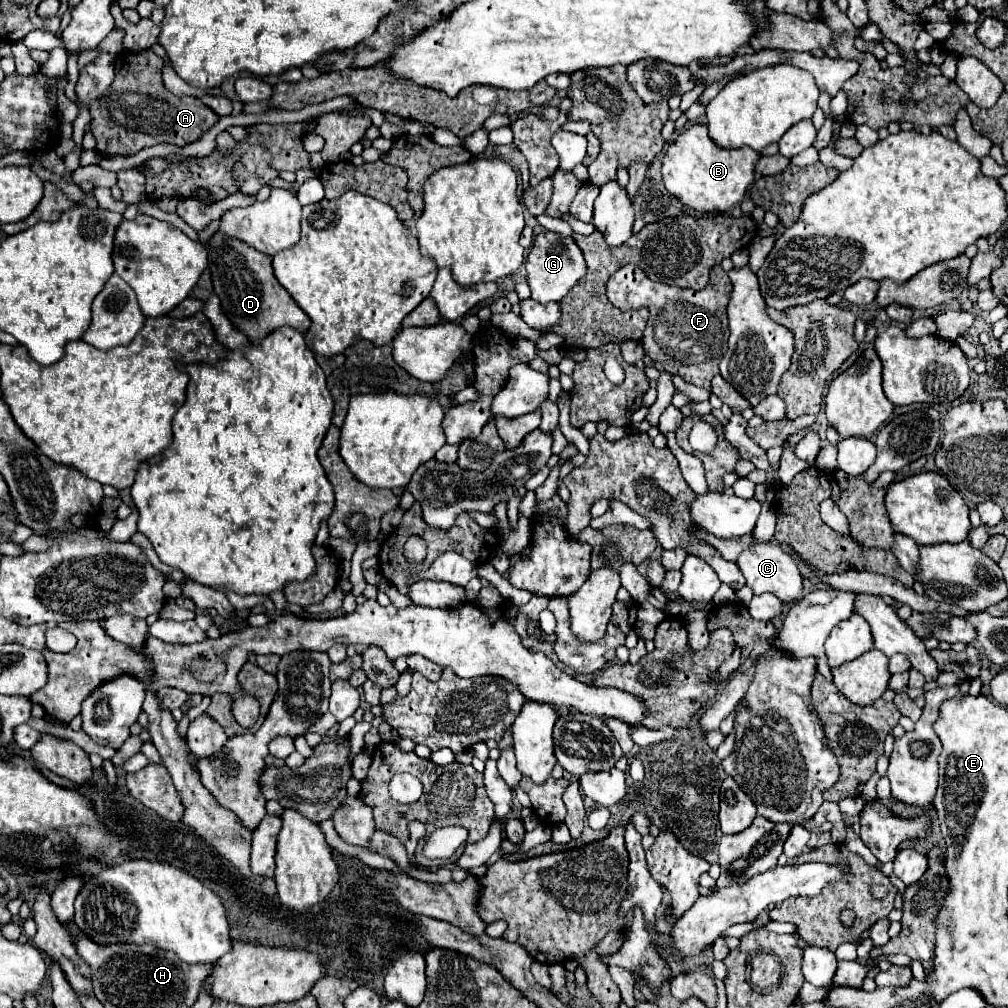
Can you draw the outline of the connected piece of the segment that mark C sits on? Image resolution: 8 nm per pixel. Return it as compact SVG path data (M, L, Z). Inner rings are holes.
M756 542L756 546L748 548L746 552L740 554L736 562L746 578L746 584L754 590L754 594L762 592L772 592L778 596L784 604L794 604L798 598L802 598L802 588L804 588L804 578L790 554L786 554L778 544L772 542Z

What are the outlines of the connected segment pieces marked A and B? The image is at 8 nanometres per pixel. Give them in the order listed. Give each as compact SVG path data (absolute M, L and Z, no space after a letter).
M142 50L138 54L120 52L114 60L114 66L116 78L110 90L104 98L90 104L96 150L102 156L128 156L140 152L146 146L156 146L164 142L186 146L200 140L200 136L220 120L220 116L206 104L202 104L200 98L178 98L166 90L162 82L162 70L158 68L164 66L164 60L152 50Z
M694 124L670 144L662 162L662 180L666 190L692 210L710 214L728 212L744 198L748 186L754 182L754 168L758 160L760 154L748 146L736 150L718 148L710 140L708 128Z

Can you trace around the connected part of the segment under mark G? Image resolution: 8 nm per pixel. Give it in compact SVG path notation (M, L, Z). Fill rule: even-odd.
M542 232L534 238L534 244L526 258L526 272L532 298L542 304L548 304L548 302L560 302L570 292L570 288L586 274L586 262L580 246L574 242L572 236Z

